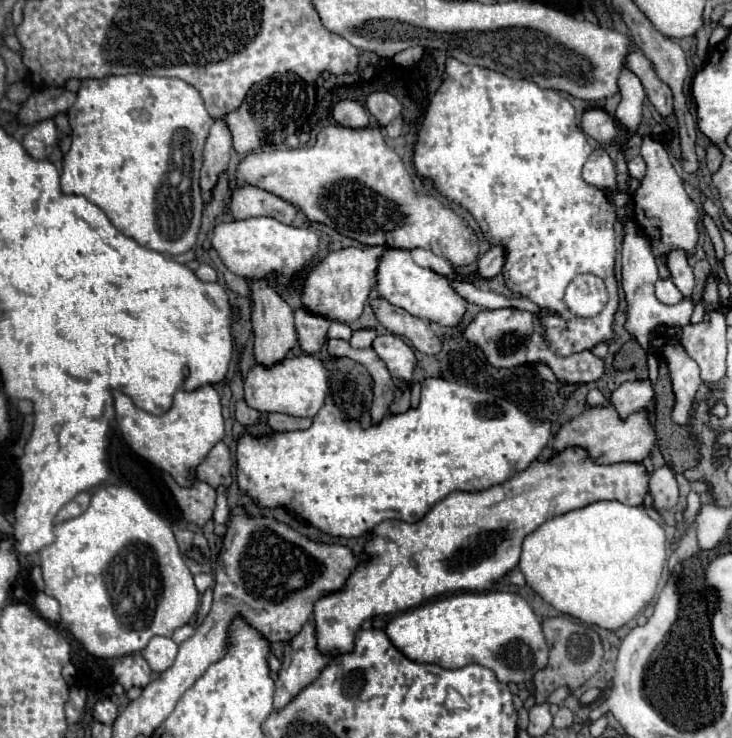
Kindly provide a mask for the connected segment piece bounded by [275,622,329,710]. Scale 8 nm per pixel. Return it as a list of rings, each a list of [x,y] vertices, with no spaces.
[[[305,624],[303,630],[285,646],[283,668],[275,690],[275,710],[283,710],[303,688],[307,688],[329,664],[329,656],[317,652],[315,626]]]

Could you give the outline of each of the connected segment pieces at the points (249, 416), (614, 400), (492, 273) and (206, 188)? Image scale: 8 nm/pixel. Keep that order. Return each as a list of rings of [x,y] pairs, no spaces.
[[[237,400],[235,402],[235,418],[243,424],[243,426],[251,426],[259,420],[259,412],[253,410],[251,406],[247,406],[245,400]]]
[[[649,380],[625,382],[611,394],[611,406],[617,410],[621,420],[625,420],[629,414],[639,412],[641,408],[649,406],[651,400],[653,400],[653,388],[651,388]]]
[[[493,246],[489,248],[479,260],[477,260],[477,270],[475,274],[481,278],[481,280],[491,280],[495,278],[501,268],[503,268],[503,262],[505,262],[505,252],[501,246]]]
[[[217,118],[211,124],[207,144],[203,150],[203,168],[201,168],[201,192],[203,200],[209,200],[211,188],[217,182],[219,172],[227,168],[231,152],[231,132],[225,118]]]

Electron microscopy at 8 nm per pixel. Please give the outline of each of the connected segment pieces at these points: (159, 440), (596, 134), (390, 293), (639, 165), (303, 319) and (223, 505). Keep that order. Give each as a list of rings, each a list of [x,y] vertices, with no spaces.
[[[211,384],[201,386],[193,392],[177,390],[171,408],[161,416],[137,408],[133,400],[123,392],[115,390],[113,398],[119,432],[131,450],[153,466],[169,472],[177,484],[191,486],[193,468],[199,466],[199,462],[207,456],[207,450],[211,450],[211,446],[215,446],[215,442],[219,442],[225,432],[217,390]]]
[[[589,108],[581,116],[581,128],[585,134],[595,138],[599,144],[607,144],[617,138],[615,120],[601,108]]]
[[[387,248],[377,264],[377,292],[391,302],[393,306],[399,306],[403,310],[407,310],[409,314],[429,320],[429,322],[437,322],[441,326],[457,326],[465,314],[465,306],[467,300],[461,298],[451,282],[439,274],[435,274],[429,268],[421,268],[413,262],[409,250],[397,250],[397,248]]]
[[[635,156],[631,162],[629,162],[629,174],[637,180],[641,180],[645,176],[645,160],[641,156]]]
[[[303,308],[295,310],[295,330],[297,330],[297,340],[299,340],[301,350],[307,354],[319,352],[327,342],[329,324],[331,324],[331,320],[327,320],[323,316],[309,314]]]
[[[225,486],[217,488],[217,506],[215,506],[215,532],[217,534],[225,534],[225,522],[229,516],[229,508],[227,508],[227,498],[225,498]]]

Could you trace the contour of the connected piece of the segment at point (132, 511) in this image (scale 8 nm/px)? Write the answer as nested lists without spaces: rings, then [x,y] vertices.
[[[129,485],[99,486],[91,496],[89,508],[81,516],[71,518],[67,522],[55,526],[55,542],[51,546],[45,546],[39,552],[39,566],[43,570],[45,594],[57,598],[57,602],[61,604],[62,625],[87,648],[89,654],[93,654],[97,658],[121,658],[121,656],[127,656],[127,654],[133,654],[133,652],[141,652],[153,636],[171,636],[179,626],[187,624],[199,608],[199,598],[201,596],[199,596],[199,592],[193,584],[193,574],[187,570],[187,566],[183,562],[183,556],[179,552],[170,524]]]

